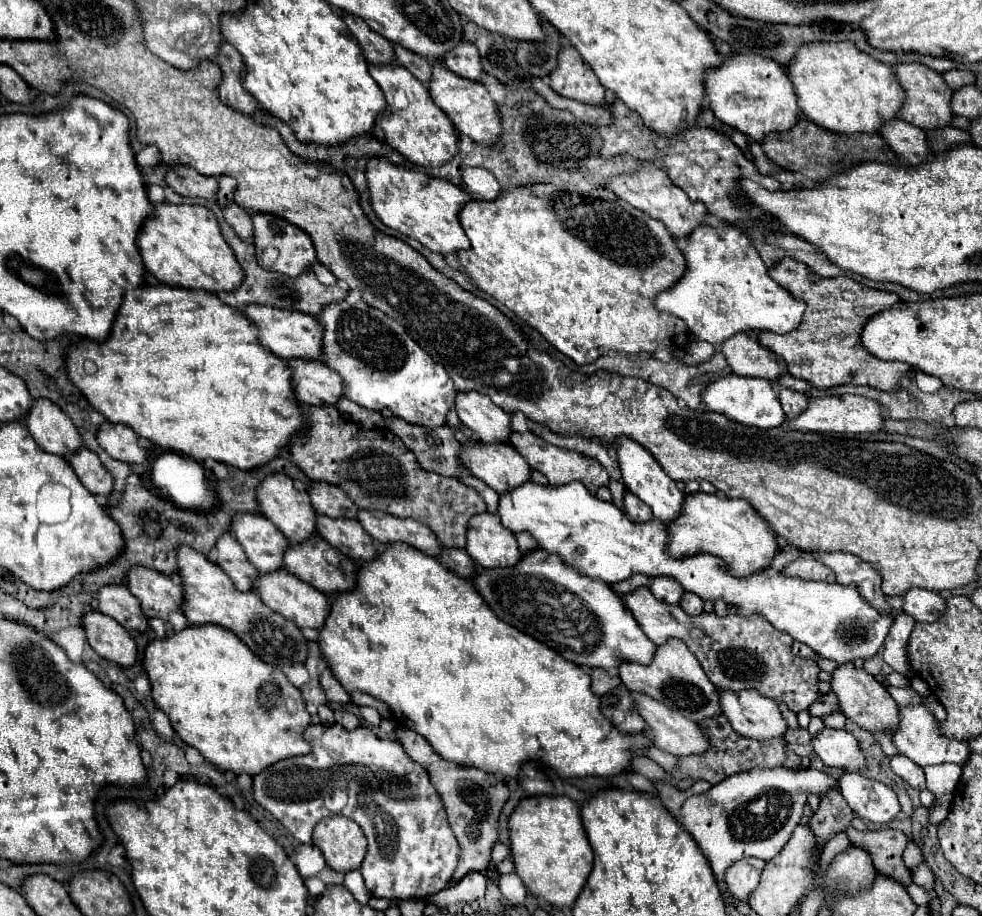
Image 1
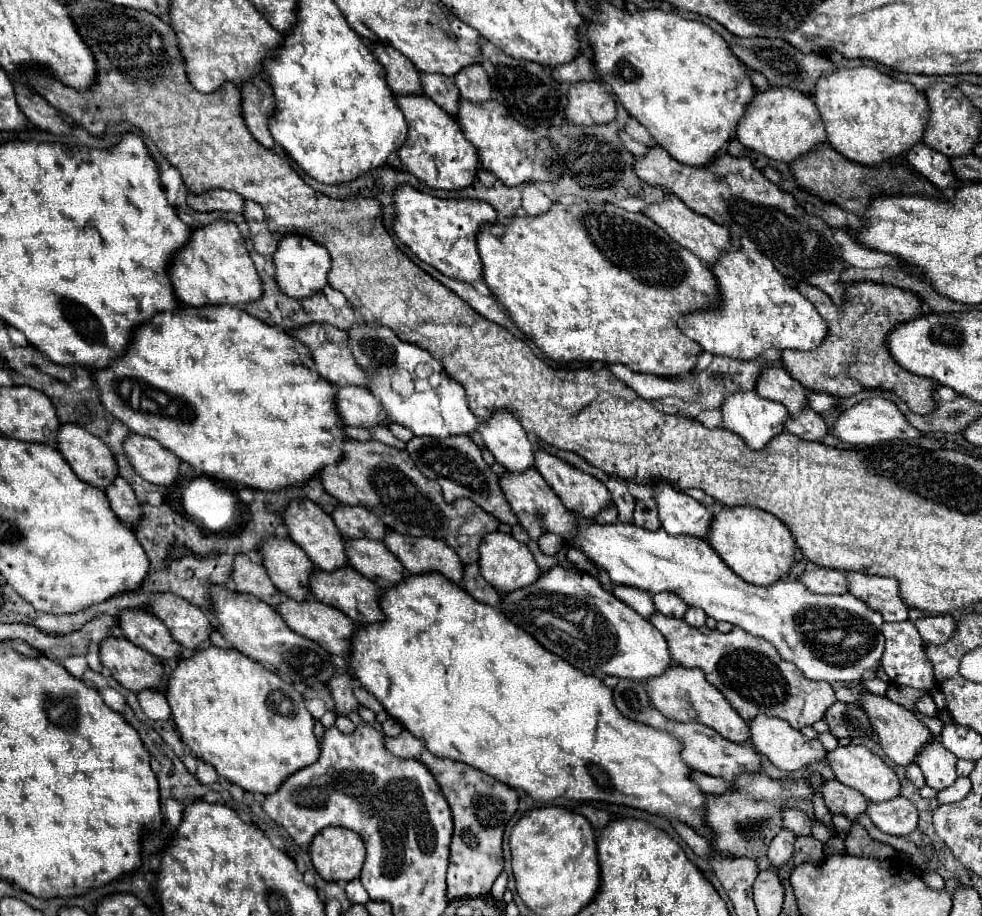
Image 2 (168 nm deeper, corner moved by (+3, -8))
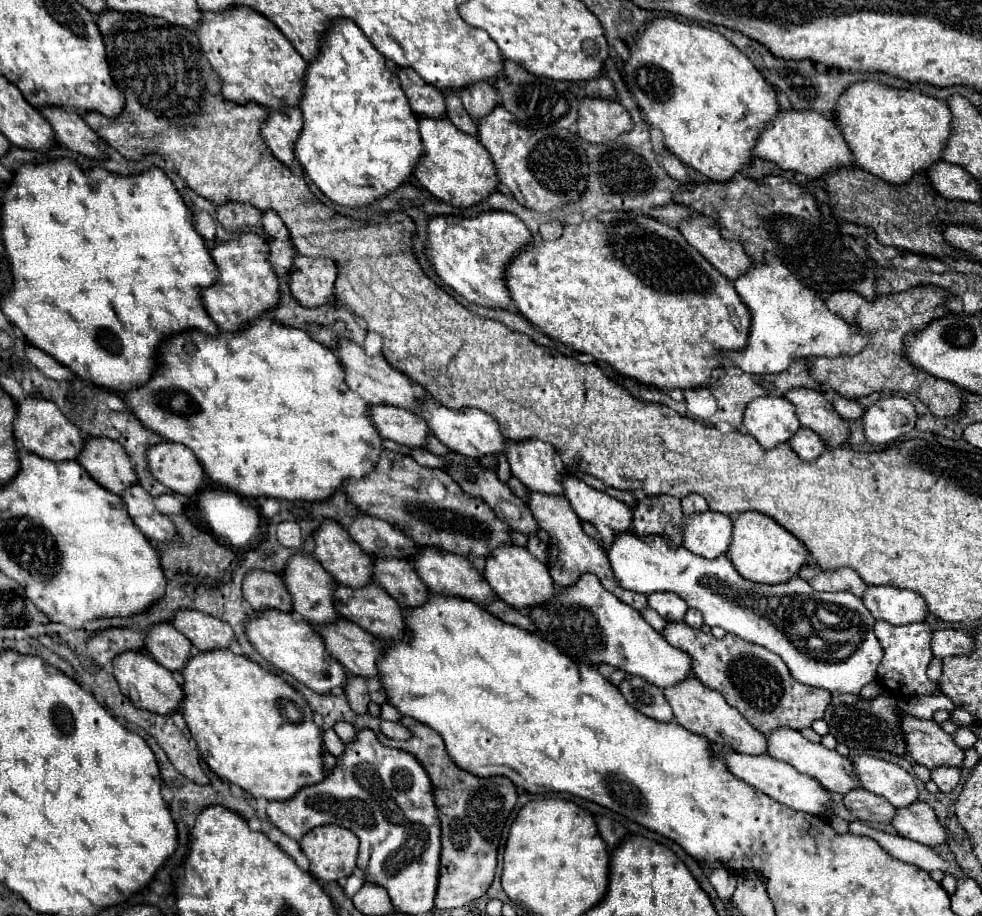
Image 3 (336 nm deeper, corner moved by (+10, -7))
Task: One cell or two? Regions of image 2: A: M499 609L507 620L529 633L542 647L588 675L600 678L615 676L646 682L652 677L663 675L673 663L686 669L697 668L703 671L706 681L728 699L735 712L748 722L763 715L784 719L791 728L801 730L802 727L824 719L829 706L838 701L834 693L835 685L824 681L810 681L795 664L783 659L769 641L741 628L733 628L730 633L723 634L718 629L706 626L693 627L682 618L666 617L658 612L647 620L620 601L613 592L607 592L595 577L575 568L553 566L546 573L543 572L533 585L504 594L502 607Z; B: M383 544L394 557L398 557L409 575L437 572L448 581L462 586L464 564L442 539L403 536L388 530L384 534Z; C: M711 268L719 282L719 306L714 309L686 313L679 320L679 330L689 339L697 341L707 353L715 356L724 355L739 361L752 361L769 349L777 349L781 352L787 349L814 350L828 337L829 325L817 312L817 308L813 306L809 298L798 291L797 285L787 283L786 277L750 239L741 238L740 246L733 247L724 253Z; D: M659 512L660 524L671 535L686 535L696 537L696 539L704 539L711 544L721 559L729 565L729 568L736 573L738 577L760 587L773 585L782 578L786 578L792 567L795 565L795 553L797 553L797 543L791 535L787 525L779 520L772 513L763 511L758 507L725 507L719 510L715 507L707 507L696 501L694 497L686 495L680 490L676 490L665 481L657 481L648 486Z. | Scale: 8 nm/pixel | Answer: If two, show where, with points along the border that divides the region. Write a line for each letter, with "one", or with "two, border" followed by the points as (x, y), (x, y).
A: two, border (647, 620), (659, 631), (666, 641), (670, 659), (673, 662)
B: one
C: one
D: two, border (717, 510), (710, 523), (706, 539)

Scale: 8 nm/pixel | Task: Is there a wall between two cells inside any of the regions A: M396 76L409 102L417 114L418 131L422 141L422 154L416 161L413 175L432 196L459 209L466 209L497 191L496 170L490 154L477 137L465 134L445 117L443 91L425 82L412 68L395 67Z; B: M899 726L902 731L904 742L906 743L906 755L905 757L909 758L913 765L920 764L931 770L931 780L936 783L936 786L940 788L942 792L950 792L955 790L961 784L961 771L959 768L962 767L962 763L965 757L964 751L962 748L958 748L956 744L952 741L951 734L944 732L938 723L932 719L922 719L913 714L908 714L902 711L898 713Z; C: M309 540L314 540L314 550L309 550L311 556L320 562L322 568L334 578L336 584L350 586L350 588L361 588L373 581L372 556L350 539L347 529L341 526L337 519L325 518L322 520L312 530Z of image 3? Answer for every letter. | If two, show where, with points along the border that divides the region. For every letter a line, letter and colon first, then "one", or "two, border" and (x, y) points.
A: two, border (417, 116), (431, 117), (444, 117)
B: two, border (958, 768), (950, 765), (940, 765), (931, 770)
C: one

